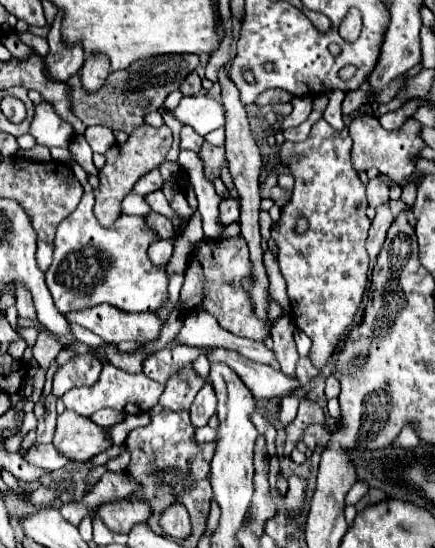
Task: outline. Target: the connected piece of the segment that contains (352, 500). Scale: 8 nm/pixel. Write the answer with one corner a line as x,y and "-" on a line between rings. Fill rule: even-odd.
357,482
357,484
353,484
353,488
347,492
347,496
345,496
345,506
351,506
351,504
357,504
363,496
365,496
365,492
367,492
367,486
363,484
363,482

